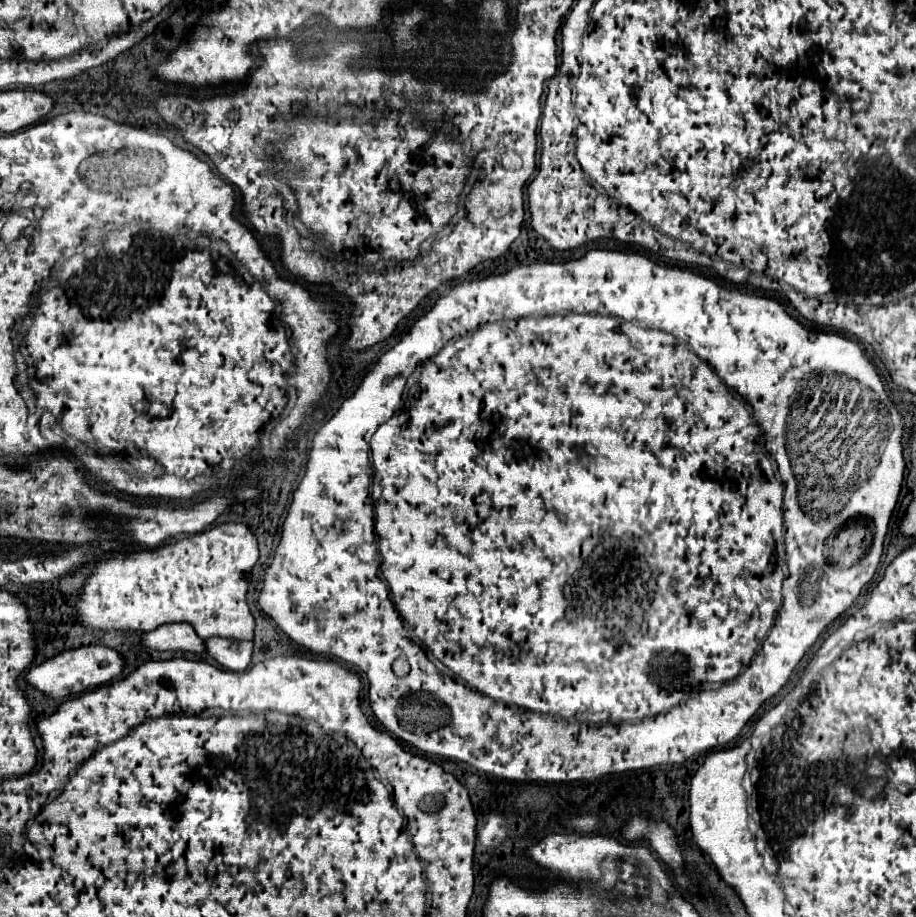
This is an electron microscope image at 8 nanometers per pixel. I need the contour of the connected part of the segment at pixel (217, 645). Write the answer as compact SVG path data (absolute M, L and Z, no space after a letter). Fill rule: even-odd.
M208 638L208 654L224 668L242 672L252 660L252 642L234 642L232 638Z

